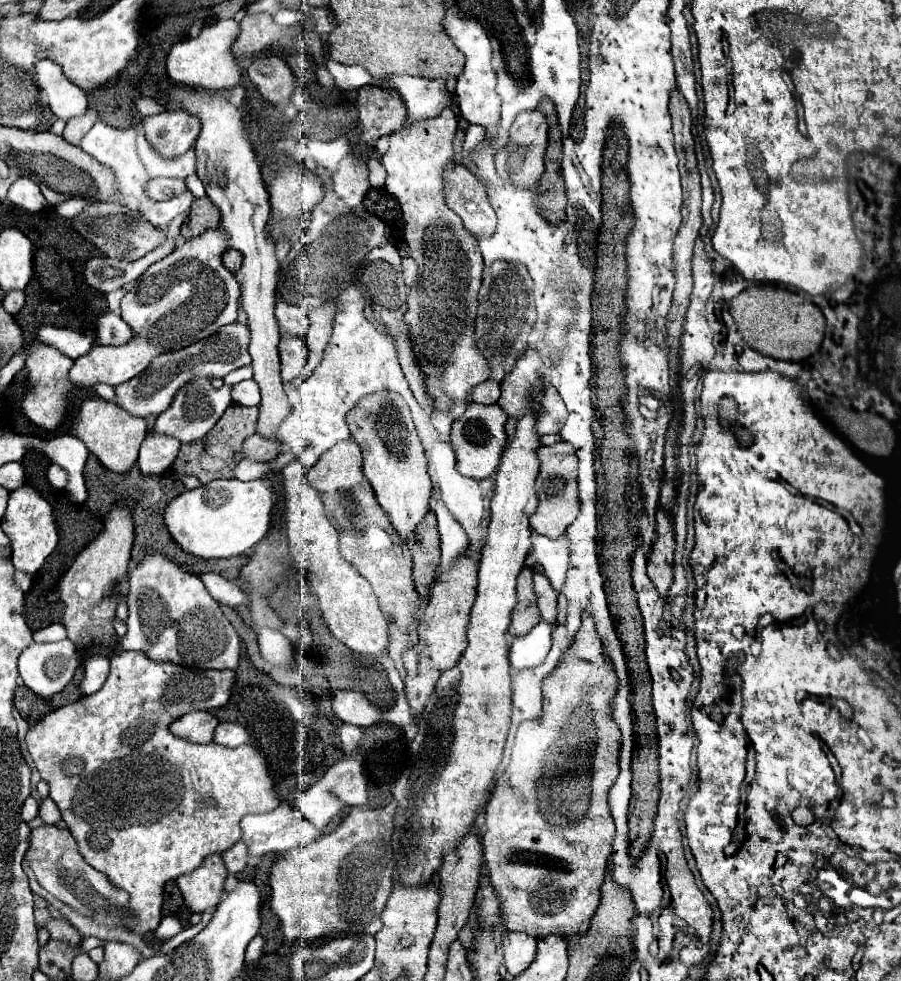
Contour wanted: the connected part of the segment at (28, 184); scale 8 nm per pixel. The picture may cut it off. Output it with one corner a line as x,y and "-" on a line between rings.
16,181
8,191
8,199
30,213
38,213
48,205
44,195
40,193
38,183
34,181

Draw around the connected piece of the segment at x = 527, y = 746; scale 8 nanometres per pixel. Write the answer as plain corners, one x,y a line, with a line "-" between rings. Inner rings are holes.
584,611
574,643
564,651
558,667
542,681
542,715
518,725
510,765
496,781
484,809
484,859
490,883
502,901
504,927
508,931
520,931
534,939
548,935
570,937
598,909
600,887
606,877
614,839
608,791
620,773
620,729
612,719
612,697
616,689
618,677
614,665
604,655
604,643
596,633
592,613

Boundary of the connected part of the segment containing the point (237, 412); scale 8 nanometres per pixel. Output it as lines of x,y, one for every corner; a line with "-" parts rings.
232,403
228,411
220,417
220,423
216,423
216,427
212,427
212,431
206,435
206,439
180,447
180,453
172,465
172,473
194,475
202,485
210,483
212,479
234,477
234,469
242,461
242,441
252,433
256,433
256,421
258,421
258,407
244,407

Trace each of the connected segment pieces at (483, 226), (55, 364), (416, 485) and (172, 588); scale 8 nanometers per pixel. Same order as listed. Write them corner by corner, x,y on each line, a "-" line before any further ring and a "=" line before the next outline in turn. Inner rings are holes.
450,165
446,169
446,203
462,217
464,227
480,237
488,237
496,229
496,213
488,201
486,187
464,167
=
34,343
28,349
28,357
26,357
26,367
28,367
28,385
30,385
30,393
26,393
26,397
22,399
22,413
24,417
40,429
46,431
56,431
66,415
66,397
70,393
70,389
74,387
68,379
68,371
74,365
74,361
70,357
66,357
64,353
60,353
56,347
46,345
46,343
=
390,391
374,393
364,397
346,415
346,423
362,449
364,475
370,481
380,507
388,513
398,537
412,545
418,523
430,511
432,481
426,473
426,457
412,423
410,407
=
148,553
128,571
128,633
120,639
122,649
136,649
154,661
170,661
176,665
198,669
236,669
240,659
240,637
208,593
202,579
184,565
172,561
164,553

